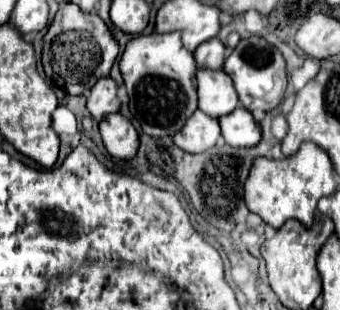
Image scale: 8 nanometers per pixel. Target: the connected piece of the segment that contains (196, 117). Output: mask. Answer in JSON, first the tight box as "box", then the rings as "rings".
{"box":[174,109,226,153],"rings":[[[200,109],[188,117],[186,125],[174,135],[174,143],[188,153],[204,153],[214,145],[226,143],[218,118],[204,115]]]}

